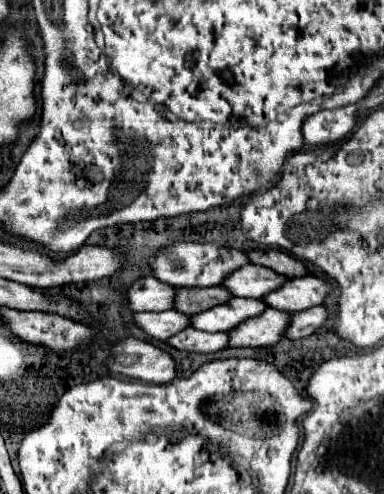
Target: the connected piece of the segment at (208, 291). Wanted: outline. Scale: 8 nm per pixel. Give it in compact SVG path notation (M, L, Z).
M224 285L206 287L206 289L182 287L176 289L176 311L182 311L186 315L196 315L220 303L226 303L228 299L232 299L232 293Z

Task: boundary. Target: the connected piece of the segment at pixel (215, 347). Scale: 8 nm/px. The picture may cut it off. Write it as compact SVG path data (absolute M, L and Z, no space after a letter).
M188 327L168 339L166 343L180 349L180 351L194 351L194 353L216 353L220 349L228 347L230 333L228 331L218 331L218 333L206 333L206 331L196 331L194 327Z

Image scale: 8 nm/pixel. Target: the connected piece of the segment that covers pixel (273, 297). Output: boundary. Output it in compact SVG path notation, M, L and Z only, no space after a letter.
M308 275L308 277L288 279L286 285L266 295L264 301L270 307L294 313L294 311L306 311L308 307L322 305L322 301L330 295L330 291L332 287L326 279Z

